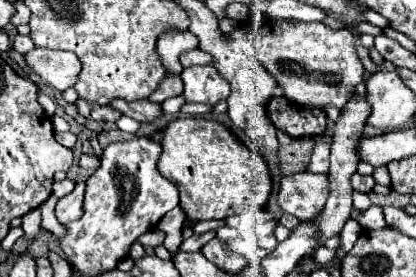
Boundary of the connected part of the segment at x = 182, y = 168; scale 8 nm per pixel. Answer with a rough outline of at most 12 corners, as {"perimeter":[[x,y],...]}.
{"perimeter":[[172,120],[158,170],[188,220],[262,208],[266,160],[220,122]]}

